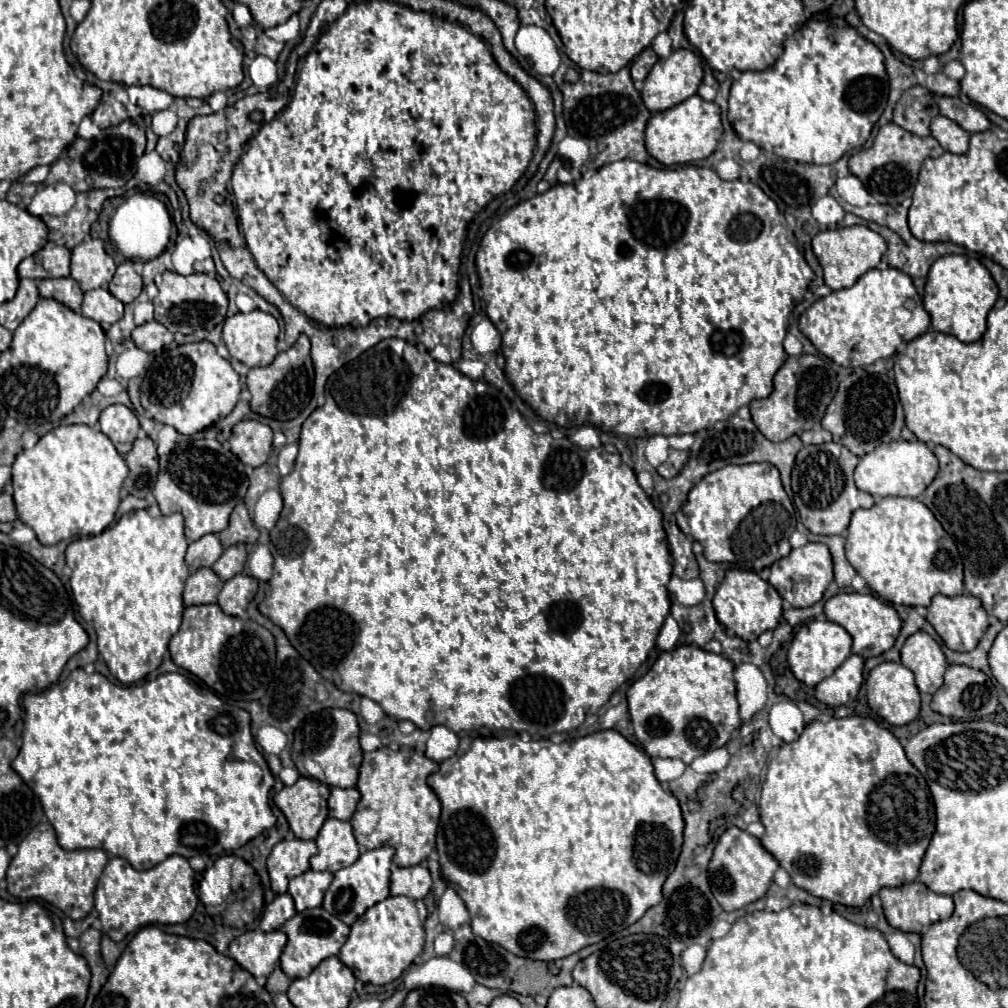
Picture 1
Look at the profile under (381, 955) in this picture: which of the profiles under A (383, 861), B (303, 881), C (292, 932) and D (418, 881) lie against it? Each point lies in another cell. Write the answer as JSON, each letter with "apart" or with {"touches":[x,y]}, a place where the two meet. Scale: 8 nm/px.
{"A":{"touches":[370,907]},"B":"apart","C":{"touches":[345,941]},"D":{"touches":[403,895]}}

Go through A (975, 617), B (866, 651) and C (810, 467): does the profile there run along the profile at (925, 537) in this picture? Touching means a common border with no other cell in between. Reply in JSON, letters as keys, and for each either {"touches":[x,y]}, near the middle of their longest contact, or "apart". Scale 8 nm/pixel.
{"A":{"touches":[944,595]},"B":{"touches":[887,601]},"C":{"touches":[854,511]}}

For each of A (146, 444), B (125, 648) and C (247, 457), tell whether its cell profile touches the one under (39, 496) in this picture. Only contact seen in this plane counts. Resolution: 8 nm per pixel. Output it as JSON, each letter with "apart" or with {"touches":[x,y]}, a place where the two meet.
{"A":{"touches":[126,476]},"B":{"touches":[93,535]},"C":"apart"}

